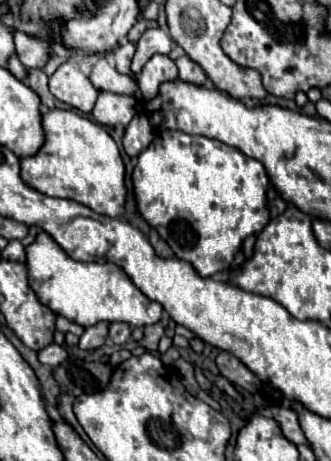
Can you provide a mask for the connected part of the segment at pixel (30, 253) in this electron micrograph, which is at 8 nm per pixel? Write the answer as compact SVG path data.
M44 231L26 247L26 259L28 281L32 291L36 291L36 297L56 311L56 315L62 315L82 327L90 327L100 321L124 321L132 327L144 327L158 323L162 317L162 305L148 299L118 265L74 261Z

